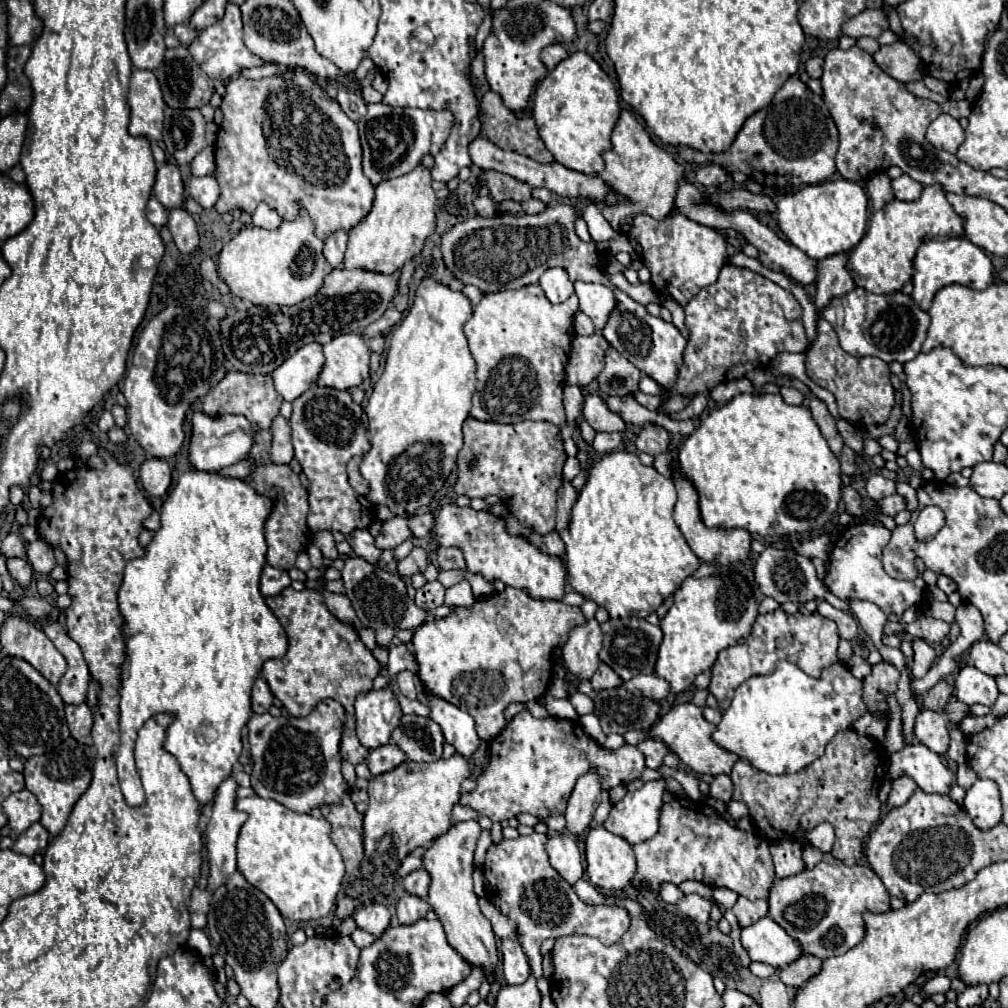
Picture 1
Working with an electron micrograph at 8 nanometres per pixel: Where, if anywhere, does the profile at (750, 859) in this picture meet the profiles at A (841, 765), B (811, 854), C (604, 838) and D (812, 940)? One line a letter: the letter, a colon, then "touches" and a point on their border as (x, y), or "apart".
A: touches (761, 837)
B: apart
C: touches (635, 864)
D: touches (771, 888)

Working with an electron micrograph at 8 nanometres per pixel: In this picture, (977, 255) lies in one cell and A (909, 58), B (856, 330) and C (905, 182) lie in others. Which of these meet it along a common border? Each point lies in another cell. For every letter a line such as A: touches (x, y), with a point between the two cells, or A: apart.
A: apart
B: touches (918, 303)
C: apart

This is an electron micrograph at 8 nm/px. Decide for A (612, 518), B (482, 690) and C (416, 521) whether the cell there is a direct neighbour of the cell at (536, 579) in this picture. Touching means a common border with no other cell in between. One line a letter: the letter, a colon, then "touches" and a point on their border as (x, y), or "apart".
A: touches (565, 572)
B: touches (532, 596)
C: touches (433, 523)

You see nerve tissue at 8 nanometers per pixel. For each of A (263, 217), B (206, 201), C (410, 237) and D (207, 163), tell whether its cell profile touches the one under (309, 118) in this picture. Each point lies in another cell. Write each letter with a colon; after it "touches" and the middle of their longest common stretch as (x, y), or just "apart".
A: touches (269, 207)
B: touches (219, 189)
C: touches (368, 211)
D: touches (214, 160)

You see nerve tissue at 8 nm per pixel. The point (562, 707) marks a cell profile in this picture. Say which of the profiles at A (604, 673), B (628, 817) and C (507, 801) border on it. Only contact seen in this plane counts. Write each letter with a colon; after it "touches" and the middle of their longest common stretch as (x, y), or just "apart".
A: apart
B: apart
C: touches (564, 718)

